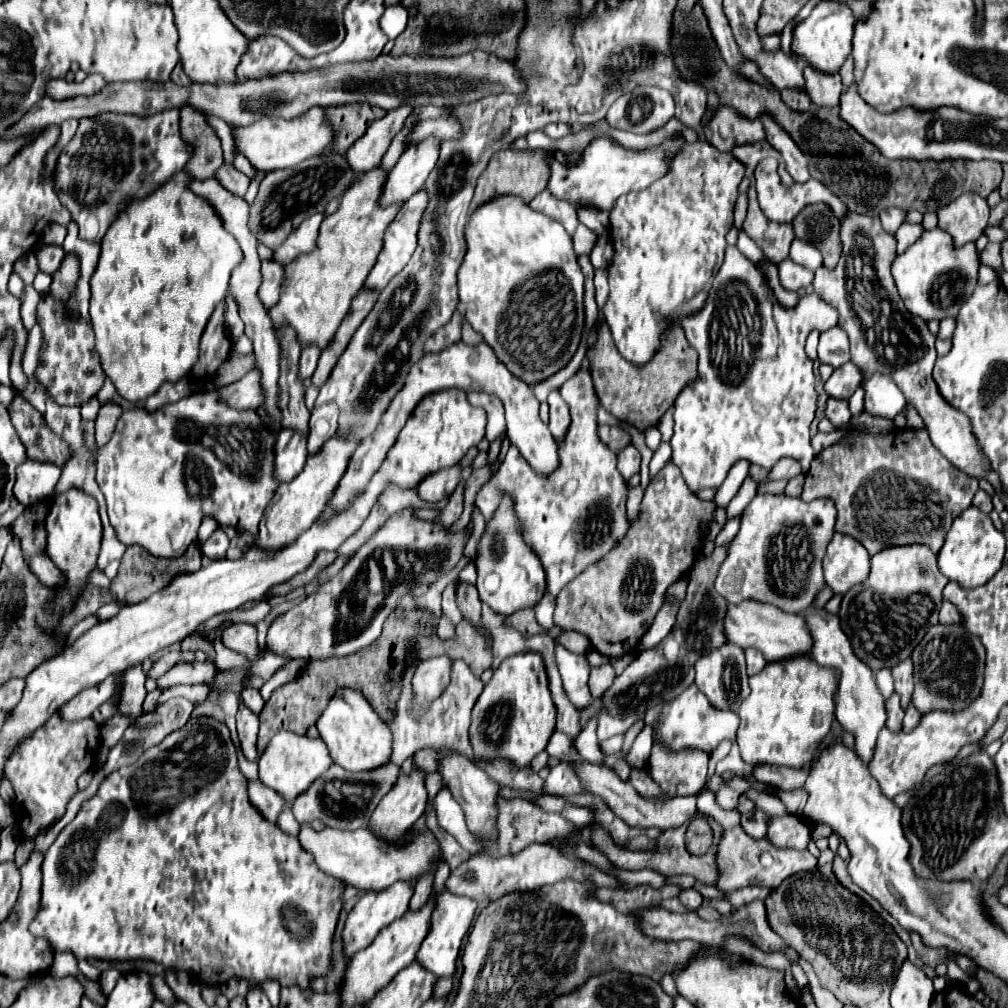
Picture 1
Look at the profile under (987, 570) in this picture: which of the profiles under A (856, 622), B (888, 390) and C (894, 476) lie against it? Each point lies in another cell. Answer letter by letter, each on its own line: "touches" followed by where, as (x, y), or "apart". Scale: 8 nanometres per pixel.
A: touches (940, 570)
B: apart
C: touches (950, 527)

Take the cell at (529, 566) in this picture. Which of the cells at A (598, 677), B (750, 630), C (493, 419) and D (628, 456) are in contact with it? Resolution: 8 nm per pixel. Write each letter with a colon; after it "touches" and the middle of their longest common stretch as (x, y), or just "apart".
A: apart
B: apart
C: apart
D: apart

